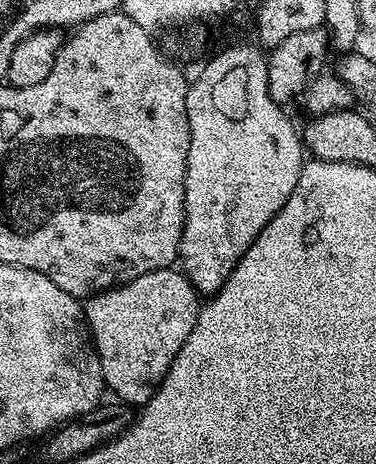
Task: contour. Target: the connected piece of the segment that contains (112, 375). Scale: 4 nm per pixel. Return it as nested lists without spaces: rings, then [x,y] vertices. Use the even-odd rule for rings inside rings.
[[[173,267],[147,272],[146,275],[127,281],[123,285],[94,294],[84,302],[86,324],[100,356],[106,388],[111,393],[114,392],[120,402],[131,407],[140,407],[153,398],[167,371],[170,370],[175,355],[189,338],[200,306],[200,294],[187,280],[184,272]]]

